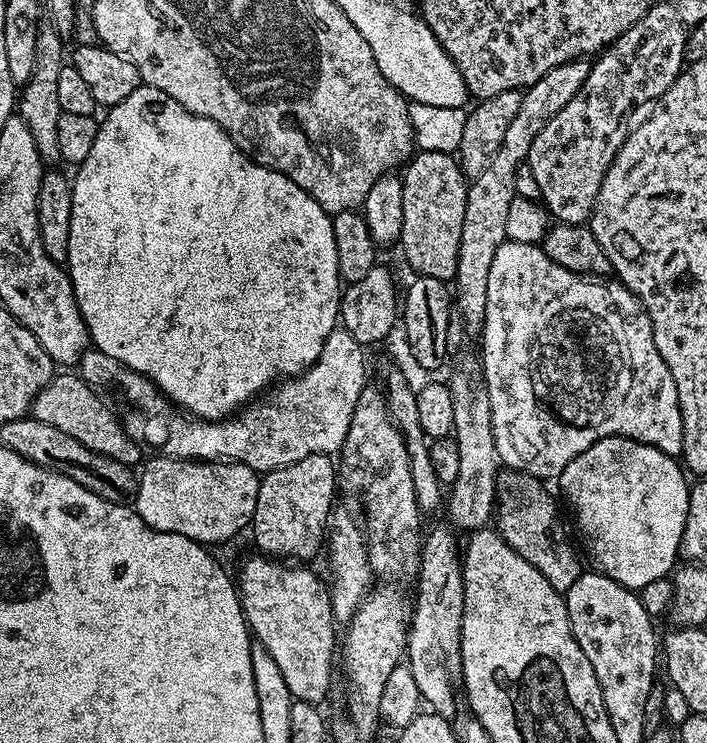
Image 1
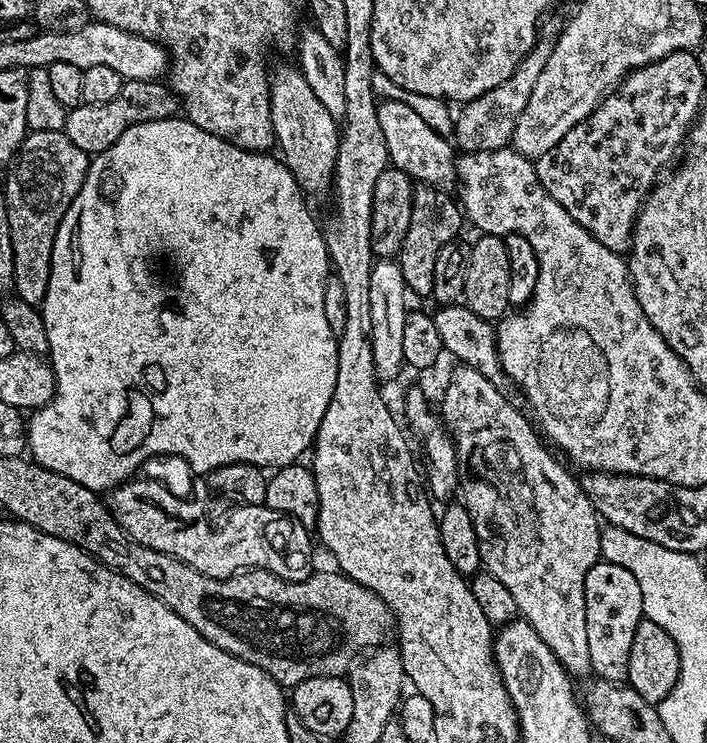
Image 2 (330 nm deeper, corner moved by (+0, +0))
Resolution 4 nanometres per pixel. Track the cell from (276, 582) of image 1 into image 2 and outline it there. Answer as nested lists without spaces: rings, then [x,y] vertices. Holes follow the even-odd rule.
[[[133,478],[118,488],[111,489],[110,507],[112,517],[122,526],[122,530],[134,542],[146,546],[150,550],[158,550],[162,554],[170,554],[182,562],[186,562],[194,570],[210,578],[225,580],[237,572],[260,568],[283,580],[304,580],[313,571],[312,540],[309,529],[289,516],[278,514],[265,508],[263,504],[240,504],[228,516],[228,521],[221,528],[211,528],[204,517],[204,504],[200,500],[183,500],[175,496],[168,488],[163,488],[156,480],[140,480]]]

